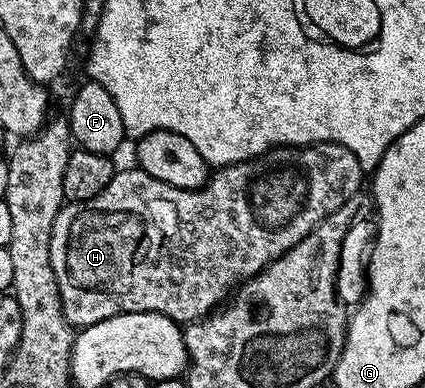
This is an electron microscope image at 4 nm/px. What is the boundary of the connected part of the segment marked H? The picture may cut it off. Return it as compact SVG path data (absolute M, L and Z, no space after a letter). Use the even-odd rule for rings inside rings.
M309 144L306 148L273 148L271 151L266 152L263 156L257 156L253 160L242 160L236 164L229 164L226 168L220 168L210 173L209 179L202 188L194 188L193 190L181 190L177 186L169 186L165 182L157 182L157 178L153 178L149 174L145 174L137 166L131 166L124 170L116 171L115 177L109 182L109 186L105 186L105 190L101 190L101 194L97 194L93 198L88 200L82 200L76 204L67 202L64 203L60 212L57 214L56 221L52 226L52 242L49 244L49 258L51 259L51 265L53 266L53 274L55 275L55 281L59 287L59 297L63 303L63 313L65 318L76 329L88 328L93 322L101 322L105 318L113 318L117 314L122 312L160 312L169 317L170 320L176 322L190 322L193 320L201 320L204 316L216 311L232 295L233 289L242 284L245 280L250 280L251 277L257 275L262 268L268 268L270 264L277 259L278 256L284 256L287 251L293 246L297 246L297 242L301 242L305 239L314 228L321 223L329 214L333 214L339 209L345 202L349 202L349 198L359 196L361 187L365 184L365 173L361 162L357 162L357 158L349 150L345 150L340 144Z

